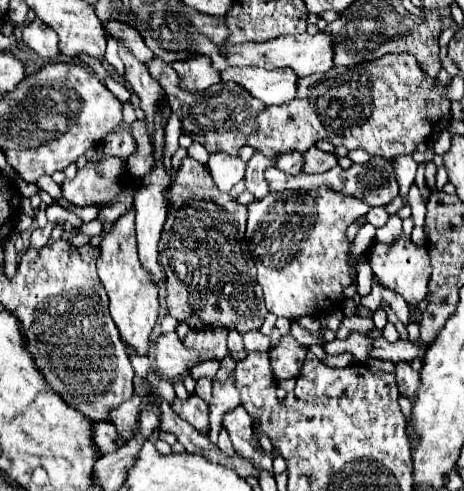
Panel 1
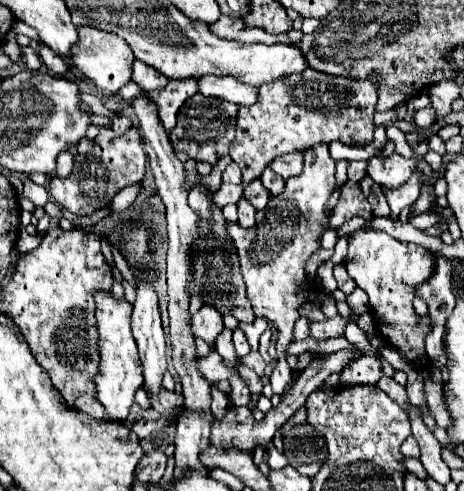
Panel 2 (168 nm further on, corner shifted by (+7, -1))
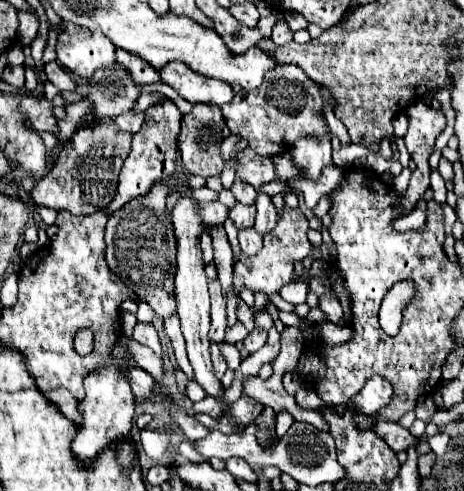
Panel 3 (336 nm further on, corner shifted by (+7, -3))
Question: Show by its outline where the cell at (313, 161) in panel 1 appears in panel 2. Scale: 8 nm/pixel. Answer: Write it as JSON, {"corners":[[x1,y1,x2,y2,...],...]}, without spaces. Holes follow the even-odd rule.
{"corners":[[292,152,288,156,276,156,276,160,272,160,270,168,278,174,284,176,284,180,292,178,292,176,300,176,302,168,304,168,304,160,300,152]]}

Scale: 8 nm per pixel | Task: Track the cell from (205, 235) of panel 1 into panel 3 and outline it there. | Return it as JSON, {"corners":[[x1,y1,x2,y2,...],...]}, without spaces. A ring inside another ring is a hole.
{"corners":[[238,300,236,316,238,316,238,320,240,320,248,330,252,330,252,328,254,328,254,322,252,322,252,310,248,308,248,304,246,304,244,300]]}

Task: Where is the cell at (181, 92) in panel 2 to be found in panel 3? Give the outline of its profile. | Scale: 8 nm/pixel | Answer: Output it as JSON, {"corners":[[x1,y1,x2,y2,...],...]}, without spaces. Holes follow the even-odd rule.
{"corners":[[162,98,160,102,150,106,150,110,146,110,146,120,144,120,140,132,134,134,132,150,130,150,128,158,124,160,124,166,120,172,116,198,112,200,112,206,108,206,108,210,122,208,128,200,146,194,156,180,168,178,176,172,176,162,180,158,180,150,178,150,180,120,182,120,182,114,170,98]]}

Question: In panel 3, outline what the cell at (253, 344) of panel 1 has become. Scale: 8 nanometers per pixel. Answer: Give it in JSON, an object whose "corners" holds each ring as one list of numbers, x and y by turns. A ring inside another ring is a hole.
{"corners":[[252,330,244,340,242,340,242,344,244,344,244,350,248,352,248,354,252,354,252,352,256,352,256,350,260,350,262,346,264,346,264,342,266,342,266,332,262,332,262,330]]}

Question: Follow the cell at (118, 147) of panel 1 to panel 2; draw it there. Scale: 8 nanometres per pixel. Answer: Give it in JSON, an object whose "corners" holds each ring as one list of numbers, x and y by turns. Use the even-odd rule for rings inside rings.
{"corners":[[112,116,110,122,112,122,110,126,112,126,112,130,114,130,116,134,124,134,128,128,132,128,132,120,126,118,126,116]]}

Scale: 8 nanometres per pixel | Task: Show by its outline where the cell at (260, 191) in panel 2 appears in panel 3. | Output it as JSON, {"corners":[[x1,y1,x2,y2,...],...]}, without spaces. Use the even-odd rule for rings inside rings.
{"corners":[[236,202,236,206,230,208,228,216,236,222,236,228,252,226,254,224,254,216,256,216,256,206,254,204,240,204,240,202]]}

